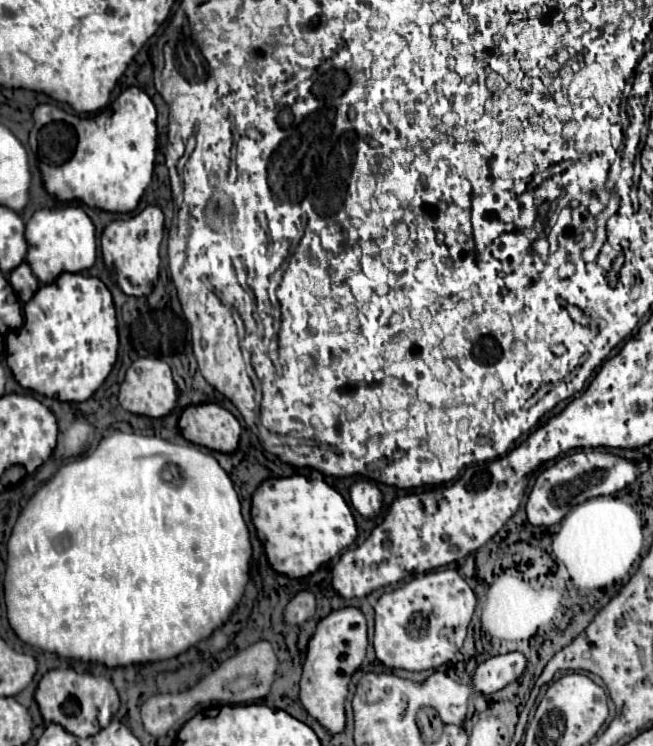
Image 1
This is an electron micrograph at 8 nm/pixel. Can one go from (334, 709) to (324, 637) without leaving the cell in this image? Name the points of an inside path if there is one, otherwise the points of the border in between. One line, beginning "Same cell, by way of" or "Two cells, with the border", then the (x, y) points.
Same cell, by way of (325, 677)

